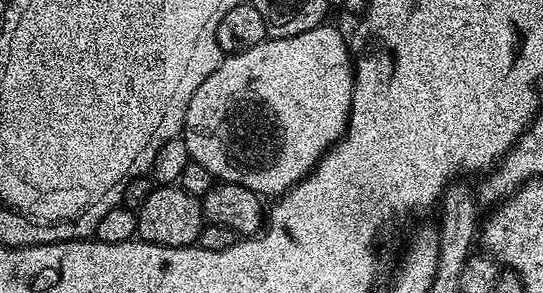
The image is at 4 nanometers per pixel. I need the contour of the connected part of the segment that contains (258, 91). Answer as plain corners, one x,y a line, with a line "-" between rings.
330,23
318,25
309,31
301,31
301,35
273,37
257,43
257,47
249,47
240,53
224,56
223,60
219,62
217,71
213,71
213,75
209,75
209,79
205,79
205,83
201,83
201,87
197,88
192,99
189,100
188,113
185,115
181,138
185,147
188,148
190,160
201,163
201,167
205,167
205,171
212,173
220,182
228,185
240,185
249,191
262,195
264,198
275,199
286,193
288,189
292,189
298,181
309,176
324,153
346,134
347,120
351,117
351,96
354,90
355,70
353,68
353,53
349,48
348,38
346,41

